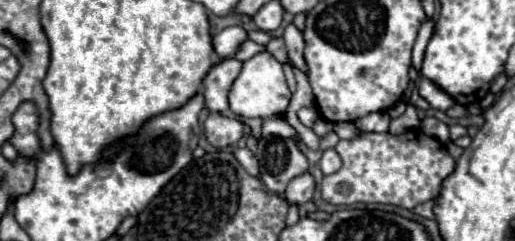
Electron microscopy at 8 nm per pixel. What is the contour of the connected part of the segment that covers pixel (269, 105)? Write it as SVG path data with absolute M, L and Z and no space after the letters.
M258 52L250 60L246 60L242 66L242 72L234 80L228 94L230 110L240 118L272 118L272 116L280 118L286 114L286 106L290 98L292 94L286 86L282 64L270 52Z

